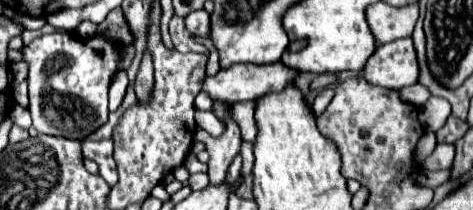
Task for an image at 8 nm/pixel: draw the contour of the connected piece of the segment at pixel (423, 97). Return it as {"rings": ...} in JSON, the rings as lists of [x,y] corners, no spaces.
{"rings":[[[414,83],[414,85],[410,85],[410,87],[400,89],[400,91],[398,91],[398,95],[400,95],[400,99],[402,99],[402,101],[408,101],[408,103],[412,103],[412,105],[416,105],[416,107],[424,105],[424,103],[428,101],[428,97],[430,97],[428,89],[426,89],[426,87],[422,87],[422,85],[418,85],[418,83]]]}

